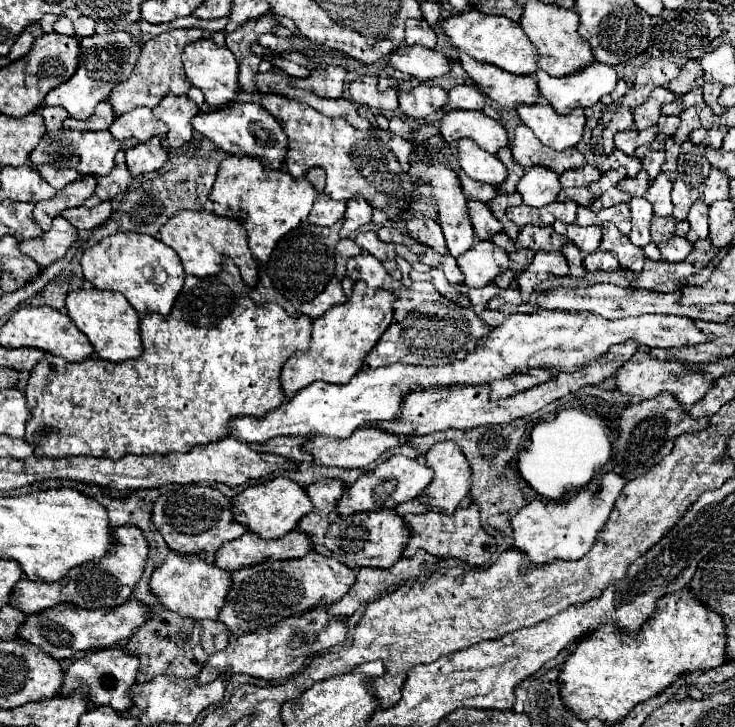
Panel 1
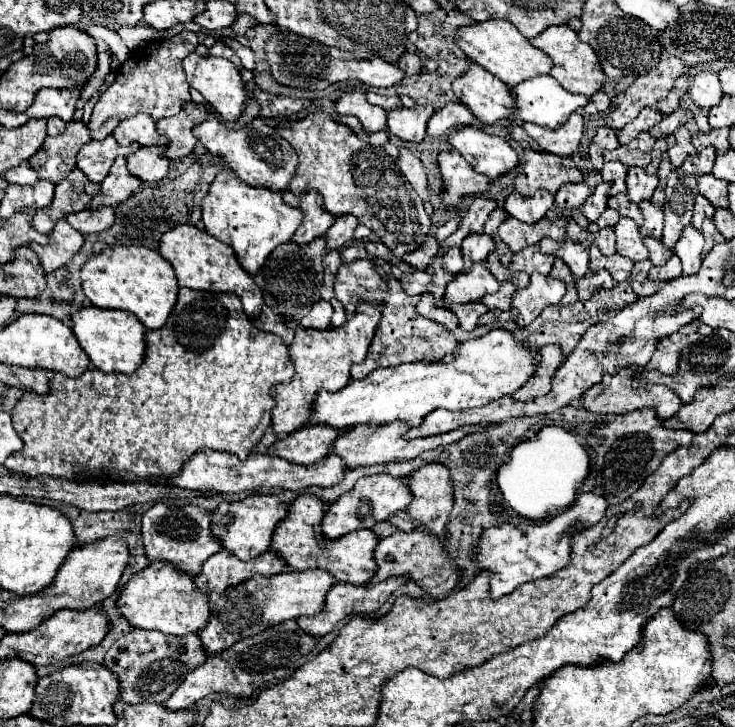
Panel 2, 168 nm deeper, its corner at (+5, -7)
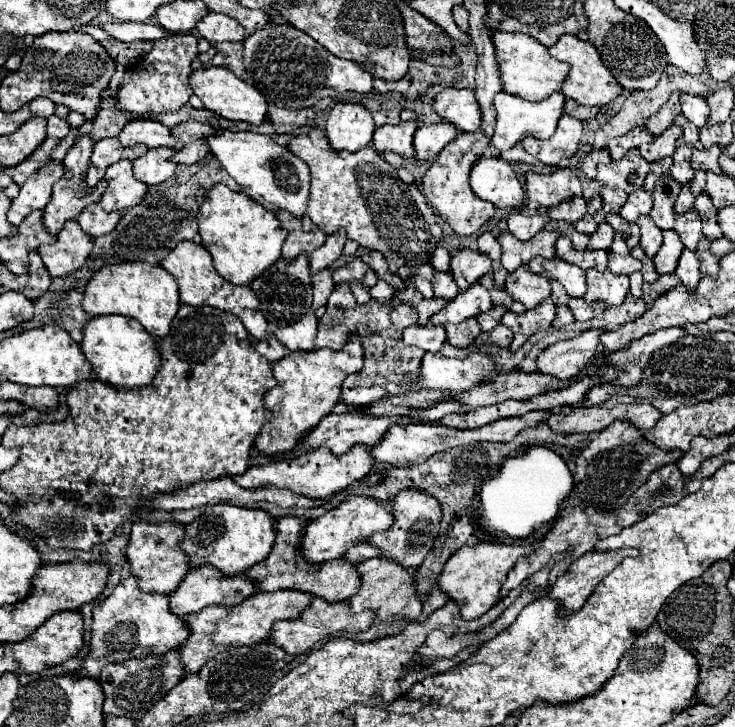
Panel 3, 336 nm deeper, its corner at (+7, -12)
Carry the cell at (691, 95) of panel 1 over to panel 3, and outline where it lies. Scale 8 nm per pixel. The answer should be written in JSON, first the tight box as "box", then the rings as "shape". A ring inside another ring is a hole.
{"box":[640,124,682,162],"shape":[[[672,124],[668,130],[664,130],[660,136],[656,136],[652,140],[652,144],[642,144],[640,146],[640,154],[648,160],[648,162],[654,162],[654,160],[660,160],[664,156],[672,156],[674,154],[674,148],[676,148],[676,140],[682,136],[682,128]]]}

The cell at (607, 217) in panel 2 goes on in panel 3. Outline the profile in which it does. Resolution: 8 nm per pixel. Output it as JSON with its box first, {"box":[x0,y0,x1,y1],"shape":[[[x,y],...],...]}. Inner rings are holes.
{"box":[588,222,614,250],"shape":[[[602,222],[602,224],[598,224],[598,230],[590,236],[588,248],[590,250],[608,250],[612,244],[612,238],[614,238],[612,226],[608,222]]]}

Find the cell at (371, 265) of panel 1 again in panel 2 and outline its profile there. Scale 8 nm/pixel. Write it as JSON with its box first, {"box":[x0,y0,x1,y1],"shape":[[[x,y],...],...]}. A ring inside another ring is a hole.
{"box":[334,259,458,379],"shape":[[[360,259],[354,263],[342,263],[336,283],[334,283],[334,297],[344,305],[346,320],[349,320],[356,311],[360,299],[368,301],[378,307],[382,319],[376,327],[370,353],[362,365],[352,367],[352,379],[368,377],[376,367],[388,367],[388,365],[400,365],[406,361],[438,361],[442,355],[454,351],[458,347],[458,341],[452,337],[450,331],[444,327],[438,327],[438,323],[430,323],[428,319],[422,319],[416,313],[416,303],[420,297],[410,297],[402,291],[400,283],[394,279],[392,273],[378,275],[374,271],[374,263]]]}

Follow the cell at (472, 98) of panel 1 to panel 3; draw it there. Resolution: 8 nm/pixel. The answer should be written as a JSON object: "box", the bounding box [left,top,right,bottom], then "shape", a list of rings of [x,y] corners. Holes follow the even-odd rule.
{"box":[414,122,458,160],"shape":[[[448,122],[420,124],[414,134],[414,150],[418,160],[434,160],[440,150],[458,136],[458,128]]]}

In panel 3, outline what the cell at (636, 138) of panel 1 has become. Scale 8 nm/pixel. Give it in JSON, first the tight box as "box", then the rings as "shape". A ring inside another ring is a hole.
{"box":[596,148,650,194],"shape":[[[634,148],[632,152],[626,152],[626,156],[620,160],[610,160],[608,164],[600,164],[596,180],[600,184],[608,184],[612,188],[620,188],[626,194],[630,194],[644,184],[648,172],[650,172],[648,160],[644,160],[640,156],[640,150]]]}

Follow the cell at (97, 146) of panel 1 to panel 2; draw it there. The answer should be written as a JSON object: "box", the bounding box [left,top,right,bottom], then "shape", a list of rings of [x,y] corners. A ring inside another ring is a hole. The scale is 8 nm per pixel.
{"box":[76,135,140,183],"shape":[[[108,135],[104,141],[90,141],[86,143],[80,153],[76,167],[94,183],[102,183],[102,179],[108,175],[114,159],[118,155],[132,155],[140,145],[132,143],[128,147],[120,147],[112,135]]]}

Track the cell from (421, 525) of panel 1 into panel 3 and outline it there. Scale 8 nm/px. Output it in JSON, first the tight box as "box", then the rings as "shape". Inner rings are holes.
{"box":[348,558,422,622],"shape":[[[372,558],[372,560],[366,560],[364,564],[358,564],[356,568],[362,578],[362,586],[360,586],[358,594],[348,600],[348,606],[354,614],[372,608],[372,610],[376,610],[378,618],[384,622],[394,620],[400,614],[408,616],[410,620],[416,620],[420,616],[422,608],[420,608],[420,596],[416,596],[414,572],[404,570],[404,566],[398,566],[396,562],[392,562],[388,558]]]}

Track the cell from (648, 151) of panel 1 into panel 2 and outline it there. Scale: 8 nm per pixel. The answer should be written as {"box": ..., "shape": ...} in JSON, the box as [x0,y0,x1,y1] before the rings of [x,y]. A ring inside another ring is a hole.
{"box":[626,167,658,205],"shape":[[[632,167],[632,169],[628,169],[626,185],[628,185],[628,199],[638,205],[638,203],[642,203],[646,199],[652,199],[654,189],[658,187],[658,177],[648,175],[640,167]]]}

